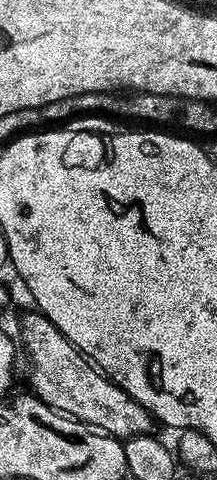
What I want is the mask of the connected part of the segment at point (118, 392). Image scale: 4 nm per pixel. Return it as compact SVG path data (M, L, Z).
M31 314L25 317L20 327L20 335L24 338L22 351L28 354L28 363L32 366L28 371L28 379L32 382L31 394L60 414L69 415L121 441L135 435L147 435L153 430L154 420L150 411L138 405L130 393L123 391L74 344L66 341L66 337L62 337L60 330L46 316Z

